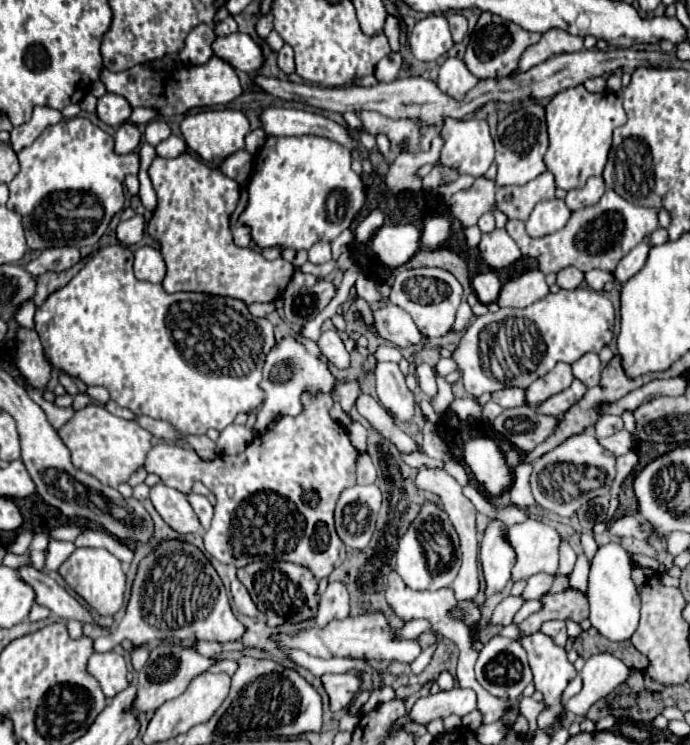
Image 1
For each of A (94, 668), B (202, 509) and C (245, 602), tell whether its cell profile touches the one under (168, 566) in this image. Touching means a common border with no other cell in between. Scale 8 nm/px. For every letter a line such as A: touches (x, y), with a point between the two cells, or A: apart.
A: touches (104, 652)
B: apart
C: touches (230, 600)

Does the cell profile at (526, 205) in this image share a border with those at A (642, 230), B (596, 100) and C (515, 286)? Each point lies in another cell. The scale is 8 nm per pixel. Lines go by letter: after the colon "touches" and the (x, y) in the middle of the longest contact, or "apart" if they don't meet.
A: touches (517, 219)
B: touches (553, 177)
C: apart

